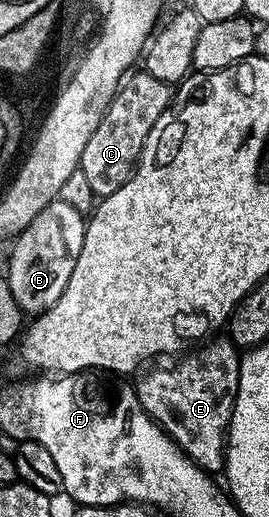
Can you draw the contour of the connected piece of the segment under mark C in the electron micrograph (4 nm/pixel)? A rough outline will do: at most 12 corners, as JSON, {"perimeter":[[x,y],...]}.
{"perimeter":[[122,82],[79,169],[93,193],[123,189],[174,84]]}

